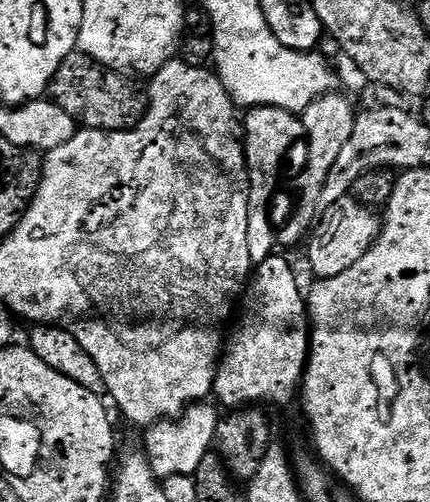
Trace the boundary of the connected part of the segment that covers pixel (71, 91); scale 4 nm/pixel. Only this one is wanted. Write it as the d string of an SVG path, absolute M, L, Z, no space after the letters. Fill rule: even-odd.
M74 51L71 55L67 55L67 59L63 59L59 71L55 71L53 81L49 85L48 96L56 105L63 107L63 111L67 111L67 115L71 115L71 119L76 121L78 126L87 129L102 129L108 133L118 133L124 129L136 129L142 117L145 116L147 105L142 100L142 90L140 93L133 86L132 80L134 81L132 76L115 69L108 69L106 65L101 65L95 59L91 59L86 53Z

